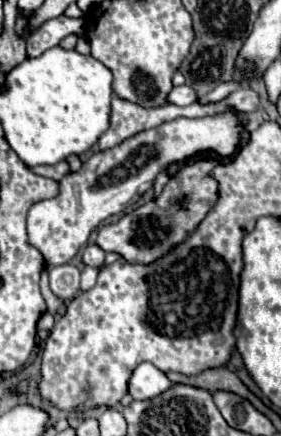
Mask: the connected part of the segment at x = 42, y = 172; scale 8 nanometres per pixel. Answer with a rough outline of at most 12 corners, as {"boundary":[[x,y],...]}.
{"boundary":[[67,162],[55,166],[35,166],[35,174],[61,180],[69,172]]}

